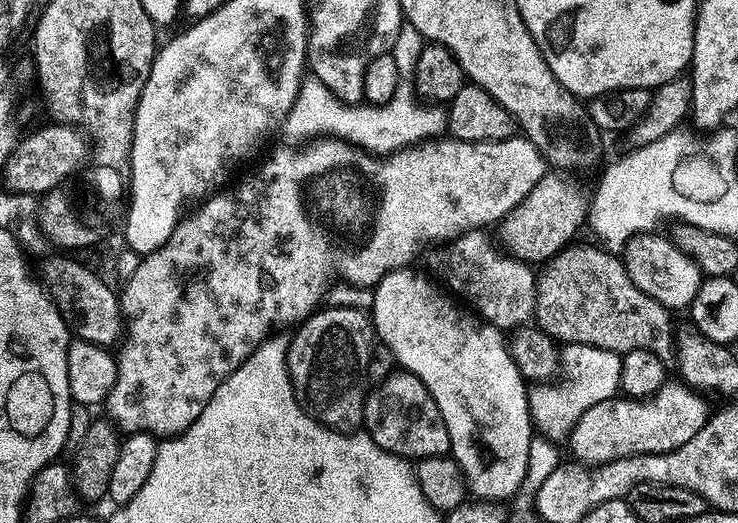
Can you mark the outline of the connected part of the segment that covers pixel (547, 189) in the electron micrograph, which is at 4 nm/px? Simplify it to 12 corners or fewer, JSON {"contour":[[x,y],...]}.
{"contour":[[546,172],[501,221],[507,251],[529,266],[585,225],[588,190]]}

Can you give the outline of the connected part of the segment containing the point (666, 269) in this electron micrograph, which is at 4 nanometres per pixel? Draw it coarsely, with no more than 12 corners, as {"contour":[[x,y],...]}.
{"contour":[[641,234],[628,276],[669,310],[687,309],[702,273],[671,239]]}

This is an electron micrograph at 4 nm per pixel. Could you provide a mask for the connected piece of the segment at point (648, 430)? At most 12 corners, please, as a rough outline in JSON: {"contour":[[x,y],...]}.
{"contour":[[665,382],[647,402],[590,406],[567,437],[597,466],[669,452],[707,424],[703,395]]}

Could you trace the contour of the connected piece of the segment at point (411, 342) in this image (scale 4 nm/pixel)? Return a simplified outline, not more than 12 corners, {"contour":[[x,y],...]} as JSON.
{"contour":[[405,266],[370,319],[438,402],[480,502],[524,487],[529,385],[505,333]]}

